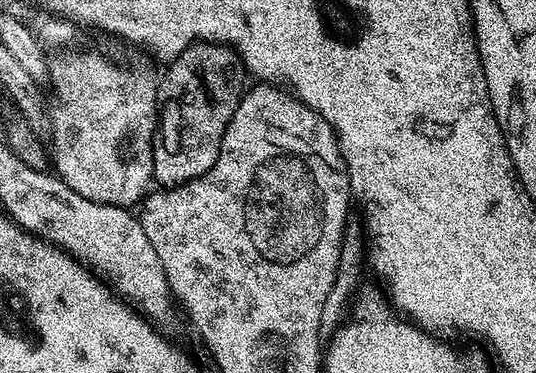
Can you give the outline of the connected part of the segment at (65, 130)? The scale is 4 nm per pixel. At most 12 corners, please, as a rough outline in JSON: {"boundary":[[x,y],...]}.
{"boundary":[[91,54],[52,61],[49,157],[77,196],[142,203],[157,90]]}

